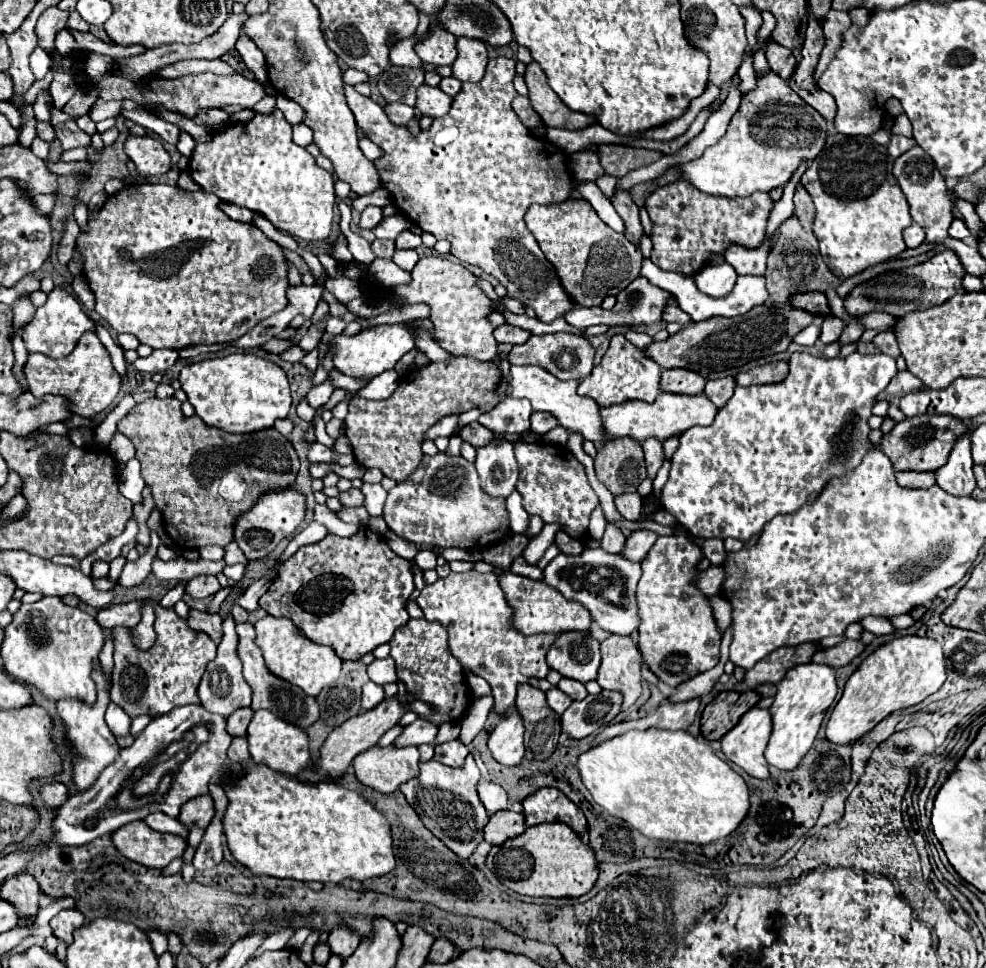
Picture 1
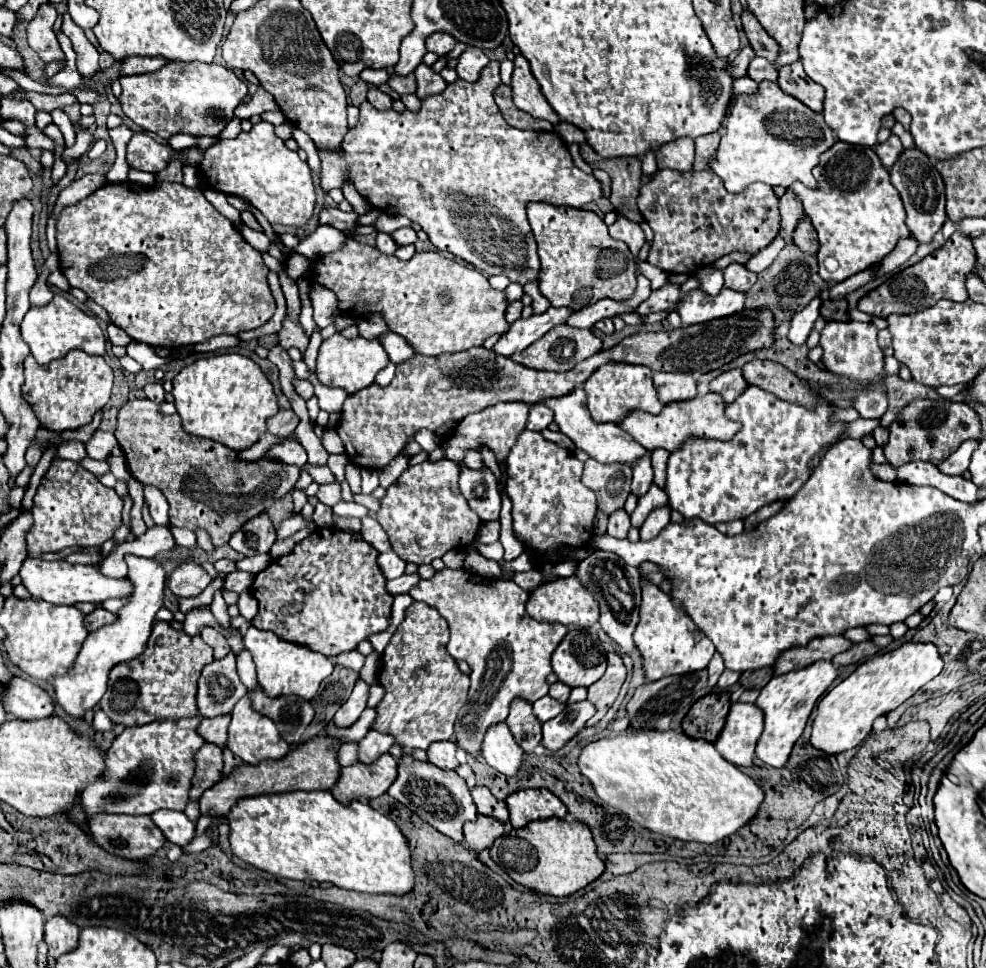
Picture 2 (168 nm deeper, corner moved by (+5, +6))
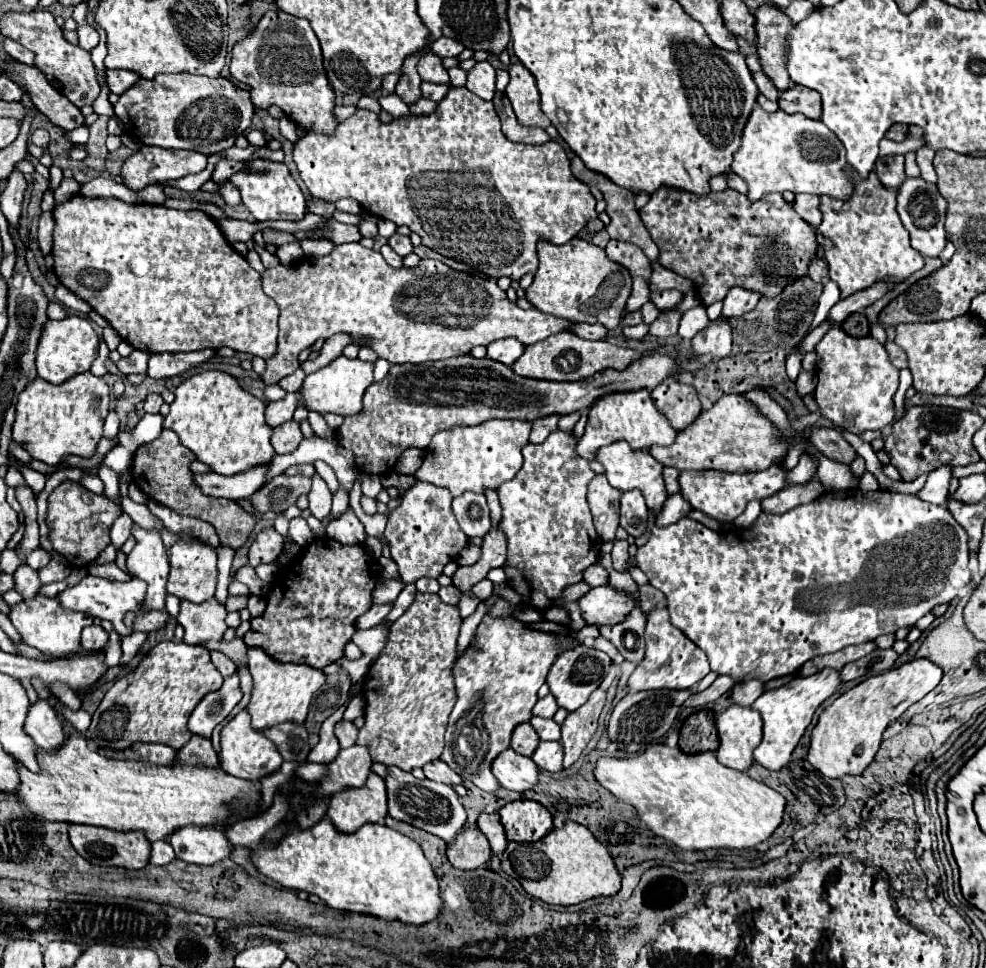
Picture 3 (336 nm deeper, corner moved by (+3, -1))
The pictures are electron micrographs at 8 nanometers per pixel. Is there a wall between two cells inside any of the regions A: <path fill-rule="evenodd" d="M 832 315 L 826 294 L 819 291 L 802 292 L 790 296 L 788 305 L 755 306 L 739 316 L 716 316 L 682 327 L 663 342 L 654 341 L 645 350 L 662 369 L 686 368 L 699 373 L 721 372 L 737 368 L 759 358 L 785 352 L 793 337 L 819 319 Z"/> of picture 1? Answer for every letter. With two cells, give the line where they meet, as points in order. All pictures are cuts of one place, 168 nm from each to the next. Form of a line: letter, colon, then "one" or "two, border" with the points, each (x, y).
A: two, border (788, 305), (811, 311), (819, 318)

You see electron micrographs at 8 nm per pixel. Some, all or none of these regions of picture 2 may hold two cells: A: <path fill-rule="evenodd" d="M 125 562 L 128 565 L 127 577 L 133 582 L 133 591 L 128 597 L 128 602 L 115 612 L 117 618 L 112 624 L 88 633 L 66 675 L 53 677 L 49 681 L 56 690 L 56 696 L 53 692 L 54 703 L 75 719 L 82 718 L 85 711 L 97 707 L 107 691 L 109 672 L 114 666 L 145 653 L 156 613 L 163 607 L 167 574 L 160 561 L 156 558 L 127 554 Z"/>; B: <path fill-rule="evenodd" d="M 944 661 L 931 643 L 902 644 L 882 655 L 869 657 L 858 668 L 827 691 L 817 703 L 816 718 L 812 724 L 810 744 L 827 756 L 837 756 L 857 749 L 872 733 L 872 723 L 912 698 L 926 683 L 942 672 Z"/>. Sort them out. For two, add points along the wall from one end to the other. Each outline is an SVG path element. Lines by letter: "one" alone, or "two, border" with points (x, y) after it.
A: one
B: one

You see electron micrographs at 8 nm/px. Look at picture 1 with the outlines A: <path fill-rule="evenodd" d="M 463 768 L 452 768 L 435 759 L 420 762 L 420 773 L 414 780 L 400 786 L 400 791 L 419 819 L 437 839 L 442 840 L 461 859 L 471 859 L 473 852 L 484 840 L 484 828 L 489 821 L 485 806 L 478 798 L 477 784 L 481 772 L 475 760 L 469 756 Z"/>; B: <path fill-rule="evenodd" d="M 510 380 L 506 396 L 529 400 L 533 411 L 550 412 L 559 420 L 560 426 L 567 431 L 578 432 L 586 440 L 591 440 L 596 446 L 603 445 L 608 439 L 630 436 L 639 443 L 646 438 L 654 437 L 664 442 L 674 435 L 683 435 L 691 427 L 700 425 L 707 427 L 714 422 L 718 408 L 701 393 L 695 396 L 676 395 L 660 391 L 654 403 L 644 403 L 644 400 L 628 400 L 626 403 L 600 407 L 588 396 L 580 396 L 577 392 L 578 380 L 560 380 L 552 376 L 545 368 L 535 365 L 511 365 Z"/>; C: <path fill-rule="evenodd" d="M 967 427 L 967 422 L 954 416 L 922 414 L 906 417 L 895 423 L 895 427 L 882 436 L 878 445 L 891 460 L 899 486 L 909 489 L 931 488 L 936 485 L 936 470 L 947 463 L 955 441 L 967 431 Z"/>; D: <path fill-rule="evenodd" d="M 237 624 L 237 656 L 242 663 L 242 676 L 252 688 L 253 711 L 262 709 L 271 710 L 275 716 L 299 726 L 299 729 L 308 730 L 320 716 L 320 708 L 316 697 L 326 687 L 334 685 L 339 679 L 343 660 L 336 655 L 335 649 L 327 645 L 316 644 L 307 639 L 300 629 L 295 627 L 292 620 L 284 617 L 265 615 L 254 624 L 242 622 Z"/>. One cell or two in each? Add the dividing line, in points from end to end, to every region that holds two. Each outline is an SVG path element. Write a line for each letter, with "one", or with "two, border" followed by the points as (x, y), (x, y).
A: one
B: two, border (600, 407), (598, 414), (602, 431), (608, 438)
C: two, border (896, 471), (915, 470), (932, 471), (934, 473)
D: two, border (254, 624), (254, 642), (259, 648), (266, 667), (273, 674), (284, 678), (315, 697)

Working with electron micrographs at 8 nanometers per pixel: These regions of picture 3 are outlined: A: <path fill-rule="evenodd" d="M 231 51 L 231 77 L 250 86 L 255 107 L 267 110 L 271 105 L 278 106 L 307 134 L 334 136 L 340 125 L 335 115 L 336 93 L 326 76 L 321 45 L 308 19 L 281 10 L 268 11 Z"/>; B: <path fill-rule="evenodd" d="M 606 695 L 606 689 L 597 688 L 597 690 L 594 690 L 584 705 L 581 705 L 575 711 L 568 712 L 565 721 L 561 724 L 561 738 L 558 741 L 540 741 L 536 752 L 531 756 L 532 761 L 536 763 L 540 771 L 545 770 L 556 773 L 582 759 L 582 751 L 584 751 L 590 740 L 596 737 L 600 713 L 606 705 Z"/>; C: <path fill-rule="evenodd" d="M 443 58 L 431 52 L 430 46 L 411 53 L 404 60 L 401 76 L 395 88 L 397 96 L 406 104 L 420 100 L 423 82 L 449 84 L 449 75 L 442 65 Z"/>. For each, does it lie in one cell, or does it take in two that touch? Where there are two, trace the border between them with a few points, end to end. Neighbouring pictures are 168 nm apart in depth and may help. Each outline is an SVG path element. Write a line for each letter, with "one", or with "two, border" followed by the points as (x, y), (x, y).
A: one
B: two, border (559, 739), (563, 749), (562, 766), (564, 768)
C: two, border (431, 52), (428, 52), (416, 64), (416, 72), (423, 81)

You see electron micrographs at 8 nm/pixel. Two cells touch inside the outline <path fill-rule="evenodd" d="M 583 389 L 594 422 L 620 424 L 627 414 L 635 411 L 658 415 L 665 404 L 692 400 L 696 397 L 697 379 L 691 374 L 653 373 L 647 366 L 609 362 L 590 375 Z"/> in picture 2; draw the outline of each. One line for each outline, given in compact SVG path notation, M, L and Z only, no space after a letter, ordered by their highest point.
M609 362L598 367L583 384L588 411L596 423L620 424L627 414L635 411L658 415L663 409L653 386L653 371L647 366Z
M653 373L653 386L662 405L696 397L696 376L685 373Z

